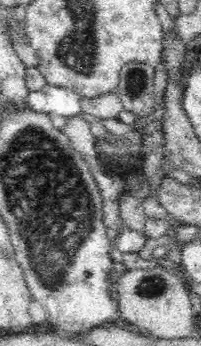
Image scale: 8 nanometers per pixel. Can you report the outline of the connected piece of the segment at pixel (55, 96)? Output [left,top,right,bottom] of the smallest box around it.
[28,84,82,117]

